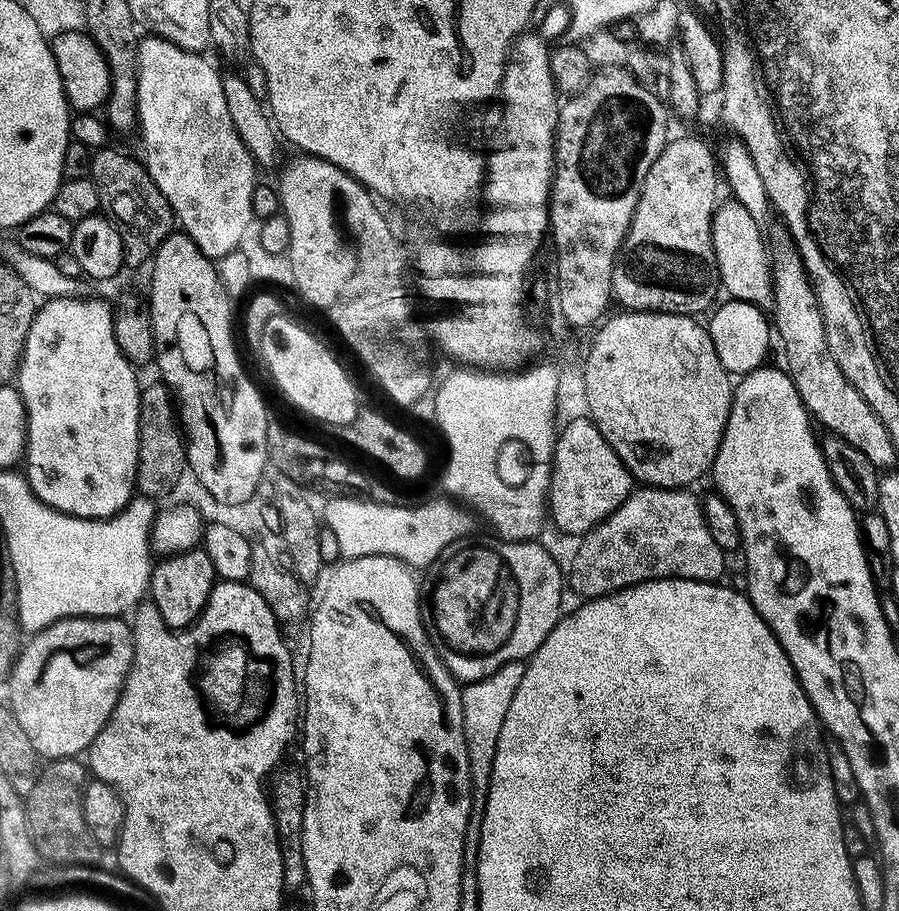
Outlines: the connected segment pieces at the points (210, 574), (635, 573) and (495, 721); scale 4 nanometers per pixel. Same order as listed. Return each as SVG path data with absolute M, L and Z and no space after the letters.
M197 546L157 559L148 578L150 602L162 614L162 622L173 630L189 628L204 613L206 602L212 593L212 587L218 583L214 562L203 547Z
M640 486L633 490L598 526L584 533L576 548L576 557L572 560L572 573L566 580L580 598L608 596L612 592L623 592L635 584L645 584L647 580L697 580L710 584L721 579L724 572L726 553L714 542L710 534L704 510L699 499L695 500L691 491L679 488L655 488Z
M523 663L504 664L494 674L475 680L472 684L464 684L460 693L468 769L472 772L472 813L468 819L464 839L464 858L468 862L475 861L478 854L480 827L488 797L488 779L492 773L494 750L498 750L498 734L502 734L502 722L506 722L506 710L510 710L510 702L514 702L514 694L518 691L518 682L522 682L523 673Z

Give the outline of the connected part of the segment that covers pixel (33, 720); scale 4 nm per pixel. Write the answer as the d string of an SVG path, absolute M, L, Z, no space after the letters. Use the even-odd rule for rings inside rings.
M67 616L64 620L54 622L50 626L46 626L40 632L35 633L31 637L32 640L21 647L16 663L12 665L12 671L7 677L8 683L8 700L11 712L18 720L19 726L22 726L30 742L33 743L37 757L46 757L49 761L60 760L64 757L79 757L81 754L87 753L92 747L94 738L106 726L106 722L110 718L110 714L114 710L114 706L120 697L120 691L124 689L124 683L128 677L128 671L132 665L134 658L134 638L132 637L132 625L127 619L119 616Z

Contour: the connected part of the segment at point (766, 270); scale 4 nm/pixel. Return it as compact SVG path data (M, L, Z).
M733 198L727 200L717 205L712 213L711 222L711 242L714 246L721 289L726 290L731 299L750 302L761 310L771 309L773 302L771 257L769 249L766 250L765 235L745 206Z

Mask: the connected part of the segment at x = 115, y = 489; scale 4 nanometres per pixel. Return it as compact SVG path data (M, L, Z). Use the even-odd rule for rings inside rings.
M58 297L49 299L39 305L34 322L28 331L28 337L24 343L24 354L20 357L20 366L14 377L15 387L20 390L20 397L24 403L24 409L28 415L28 437L24 447L22 472L26 477L32 492L46 506L50 506L59 512L65 512L67 516L77 516L83 520L107 520L123 512L126 505L132 503L136 489L136 464L139 462L139 400L141 385L136 385L137 369L118 350L118 342L114 338L112 329L113 309L108 309L104 300L81 297Z

